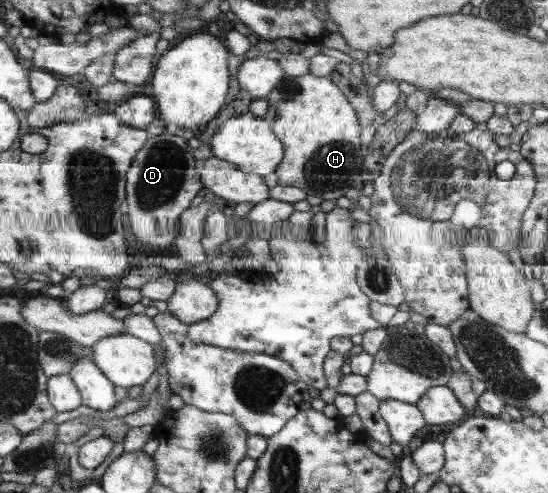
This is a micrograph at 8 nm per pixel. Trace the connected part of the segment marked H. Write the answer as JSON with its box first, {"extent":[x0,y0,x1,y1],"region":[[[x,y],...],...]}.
{"extent":[264,76,368,200],"region":[[[284,76],[266,98],[267,112],[264,119],[273,128],[273,133],[282,142],[284,156],[275,170],[277,185],[295,186],[309,196],[321,200],[334,200],[353,189],[363,172],[363,159],[368,145],[363,144],[363,125],[346,100],[346,96],[328,77]]]}

